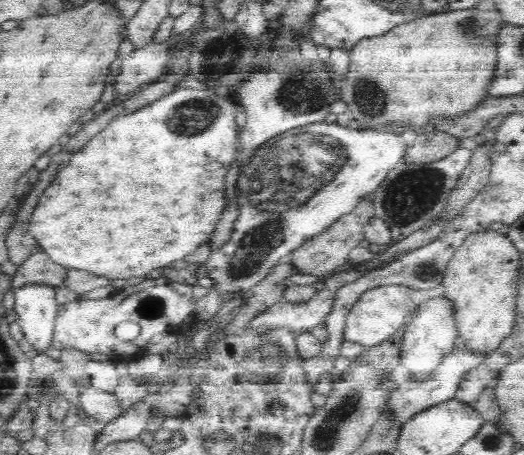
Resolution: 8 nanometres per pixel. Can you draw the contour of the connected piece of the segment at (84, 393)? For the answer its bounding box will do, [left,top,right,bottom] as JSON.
[78,384,123,424]

